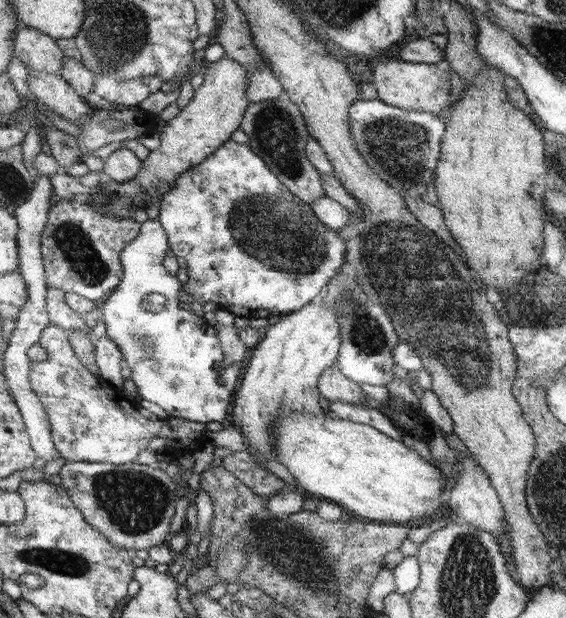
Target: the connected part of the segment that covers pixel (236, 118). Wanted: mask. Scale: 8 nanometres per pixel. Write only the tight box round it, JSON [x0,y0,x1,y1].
[88,55,251,219]

